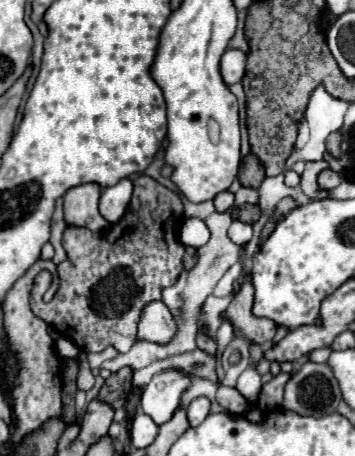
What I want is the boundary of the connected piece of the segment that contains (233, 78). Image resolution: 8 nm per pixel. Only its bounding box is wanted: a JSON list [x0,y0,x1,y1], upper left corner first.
[220,48,246,86]

